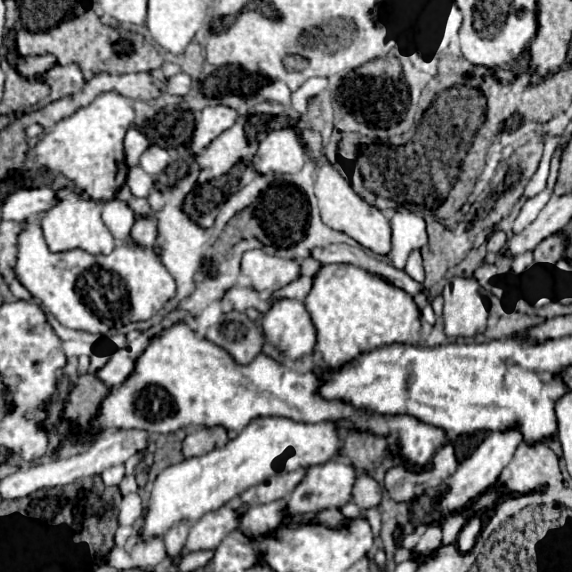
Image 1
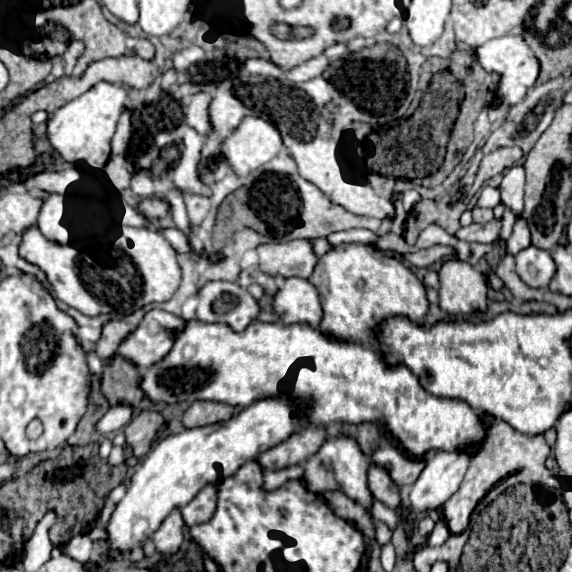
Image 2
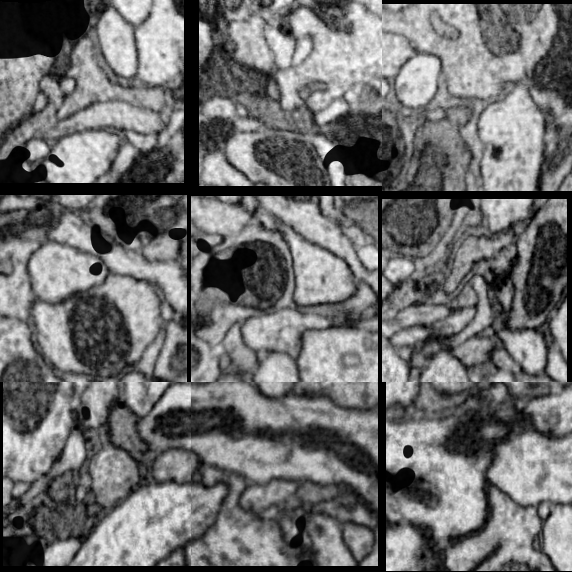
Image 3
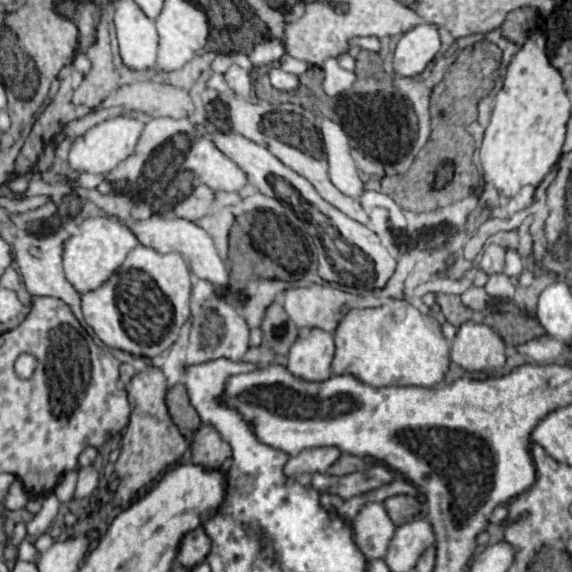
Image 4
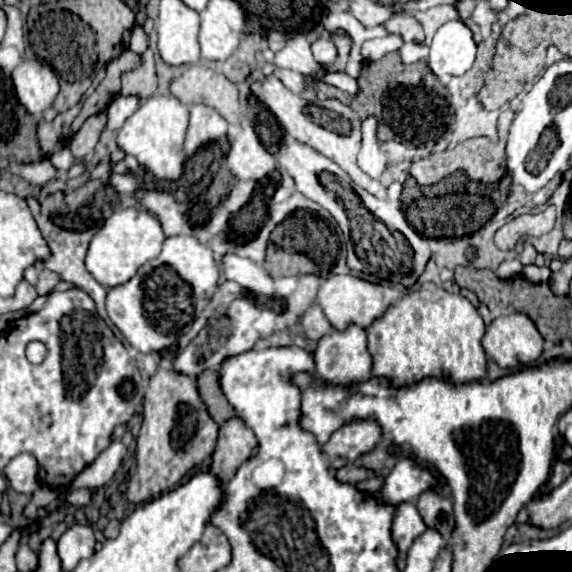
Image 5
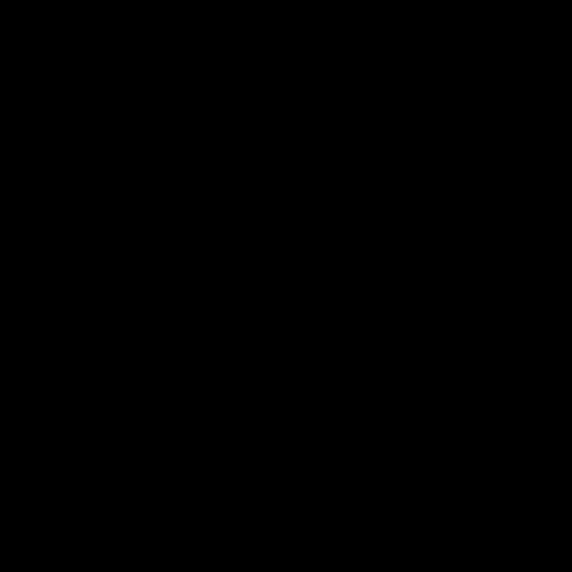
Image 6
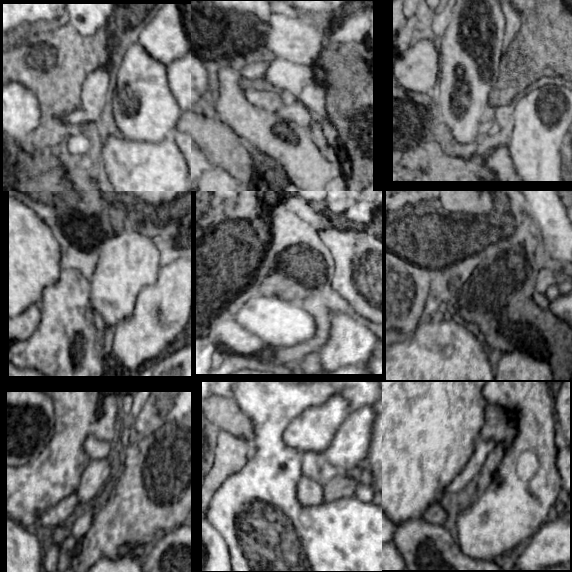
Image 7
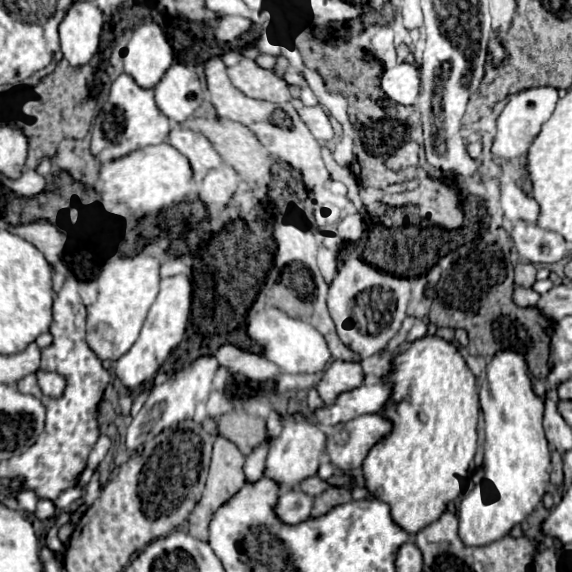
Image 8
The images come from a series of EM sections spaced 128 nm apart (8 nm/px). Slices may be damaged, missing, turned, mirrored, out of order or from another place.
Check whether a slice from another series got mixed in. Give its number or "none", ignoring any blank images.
none

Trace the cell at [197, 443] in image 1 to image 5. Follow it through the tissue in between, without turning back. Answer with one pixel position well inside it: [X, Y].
[236, 443]

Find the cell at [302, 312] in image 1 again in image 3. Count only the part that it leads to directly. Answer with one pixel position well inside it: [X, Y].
[276, 380]

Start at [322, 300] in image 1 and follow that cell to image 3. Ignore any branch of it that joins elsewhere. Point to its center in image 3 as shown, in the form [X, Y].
[355, 372]

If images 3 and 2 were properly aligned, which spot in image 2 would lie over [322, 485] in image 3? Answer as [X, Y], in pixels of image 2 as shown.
[358, 434]

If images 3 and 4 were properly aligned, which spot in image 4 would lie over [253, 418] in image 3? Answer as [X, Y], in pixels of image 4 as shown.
[288, 391]

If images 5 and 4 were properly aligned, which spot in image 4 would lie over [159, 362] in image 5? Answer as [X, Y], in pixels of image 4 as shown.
[146, 380]

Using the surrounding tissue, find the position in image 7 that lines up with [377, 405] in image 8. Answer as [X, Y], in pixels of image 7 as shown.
[383, 394]

